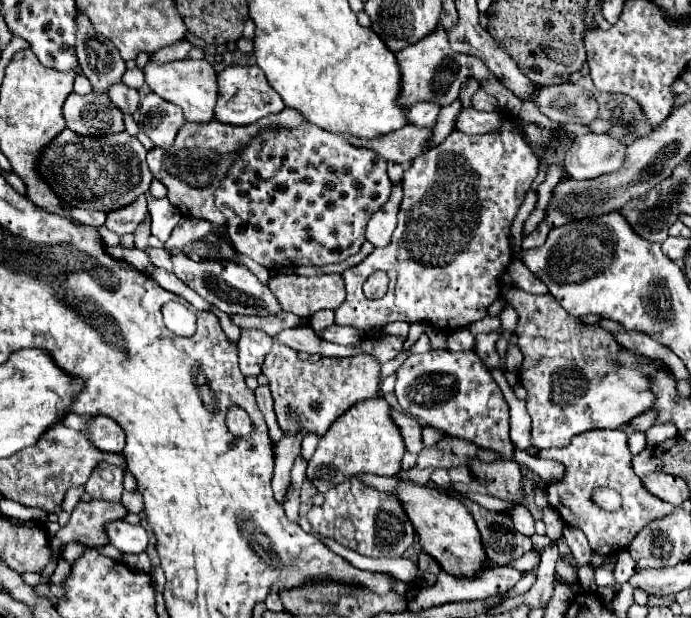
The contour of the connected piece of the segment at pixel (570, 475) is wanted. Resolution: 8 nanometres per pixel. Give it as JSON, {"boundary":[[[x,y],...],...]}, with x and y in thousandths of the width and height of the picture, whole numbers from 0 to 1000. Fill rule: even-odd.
{"boundary":[[[852,696],[835,702],[823,722],[812,728],[783,728],[777,738],[806,744],[818,754],[815,777],[792,783],[792,809],[809,828],[818,848],[847,861],[852,883],[864,896],[881,900],[907,887],[925,858],[977,825],[974,816],[942,799],[931,786],[928,773],[919,770],[913,751],[916,735],[902,696]],[[896,764],[902,764],[902,777],[896,777]],[[861,791],[868,791],[868,820],[855,806]]]}

